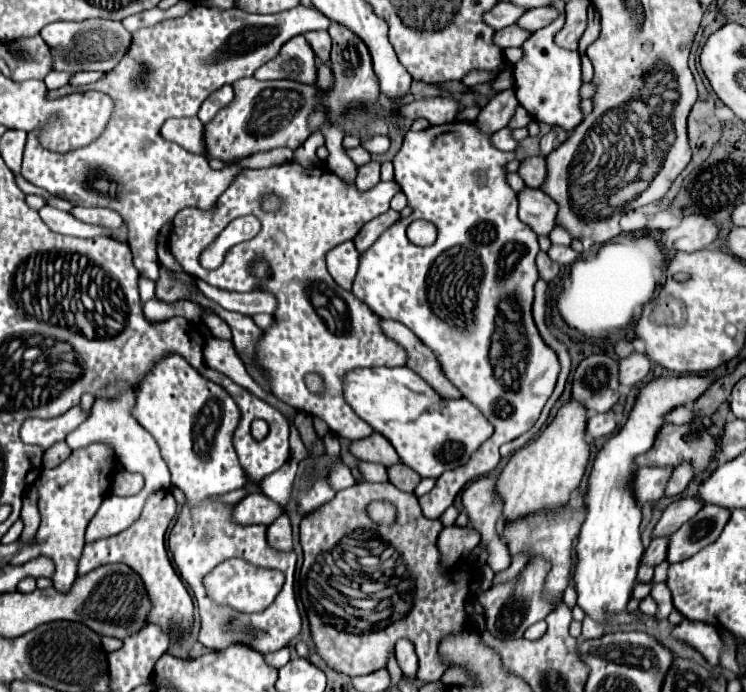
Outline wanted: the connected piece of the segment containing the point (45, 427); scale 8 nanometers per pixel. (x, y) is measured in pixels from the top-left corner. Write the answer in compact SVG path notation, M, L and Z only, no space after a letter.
M72 407L68 413L56 419L26 419L22 425L20 437L24 443L40 445L44 449L52 447L58 441L64 441L70 431L74 431L90 413L84 413L80 407Z

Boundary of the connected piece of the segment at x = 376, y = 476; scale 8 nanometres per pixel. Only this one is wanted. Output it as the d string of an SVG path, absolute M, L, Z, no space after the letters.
M358 461L358 469L362 475L362 481L376 481L376 483L384 483L388 479L386 467L380 463L368 463L368 461Z

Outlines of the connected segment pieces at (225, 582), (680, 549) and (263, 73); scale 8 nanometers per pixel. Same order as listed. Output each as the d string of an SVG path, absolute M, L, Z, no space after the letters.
M228 559L222 565L218 565L206 579L204 579L208 593L214 595L216 603L230 605L235 611L242 613L260 613L264 611L276 597L276 593L284 585L284 575L276 569L264 569L258 565L252 565L244 559Z
M704 505L688 523L684 523L684 527L680 527L674 535L670 535L666 561L678 563L696 555L708 543L718 539L728 519L730 519L728 509L716 505Z
M296 35L292 41L284 43L280 53L262 65L256 73L256 79L292 79L298 83L314 83L316 81L316 55L312 55L312 47L304 39L304 35Z

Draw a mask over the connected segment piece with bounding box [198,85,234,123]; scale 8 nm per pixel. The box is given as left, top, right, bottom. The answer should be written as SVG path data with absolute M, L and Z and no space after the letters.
M230 85L220 87L220 91L214 91L214 93L202 103L202 107L200 107L200 111L198 111L198 119L200 119L202 123L208 123L208 121L210 121L220 109L224 109L232 99L234 99L232 87L230 87Z

